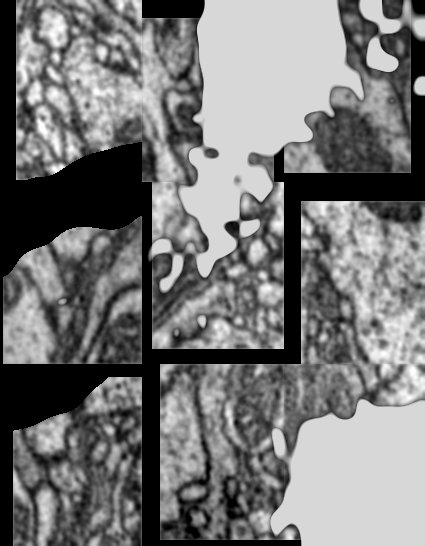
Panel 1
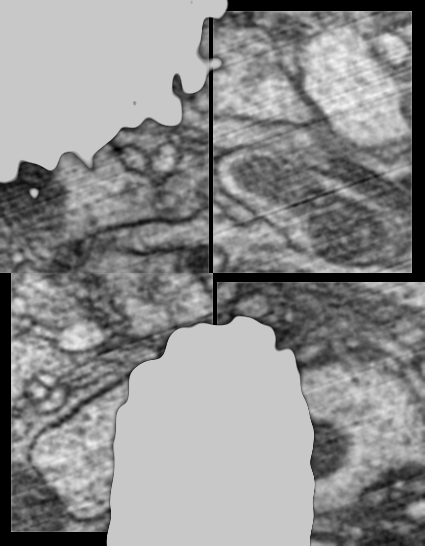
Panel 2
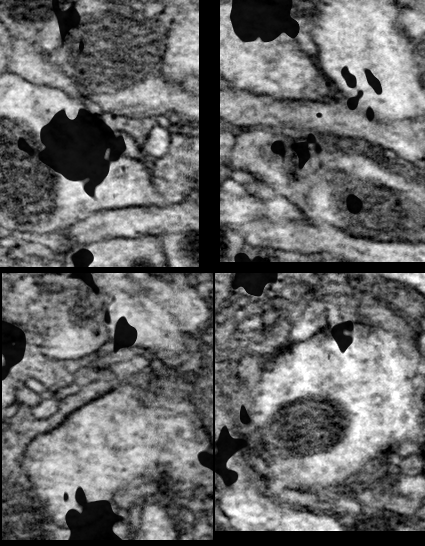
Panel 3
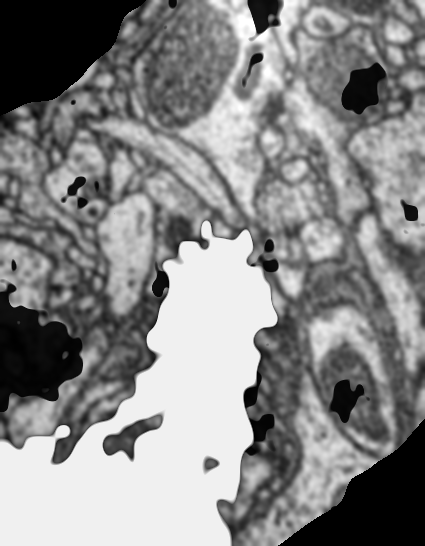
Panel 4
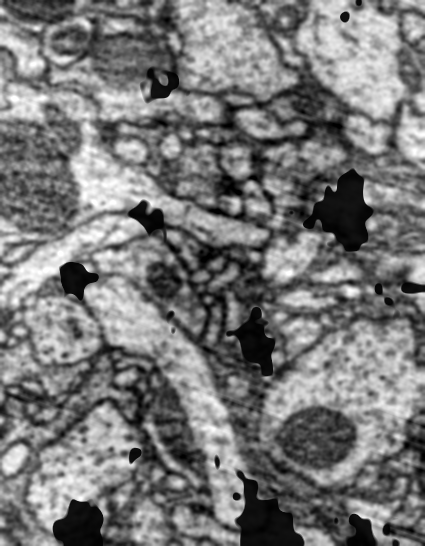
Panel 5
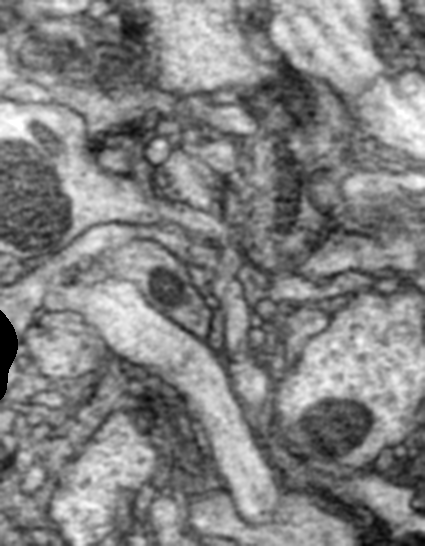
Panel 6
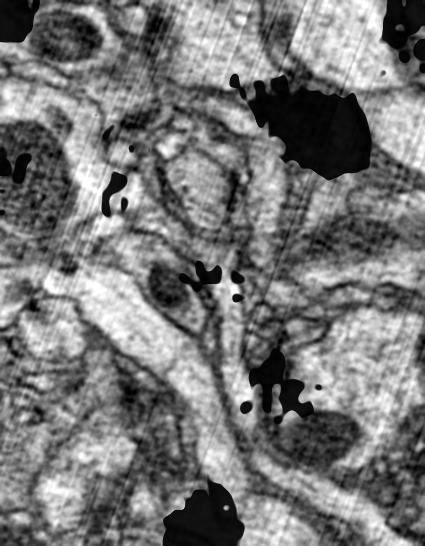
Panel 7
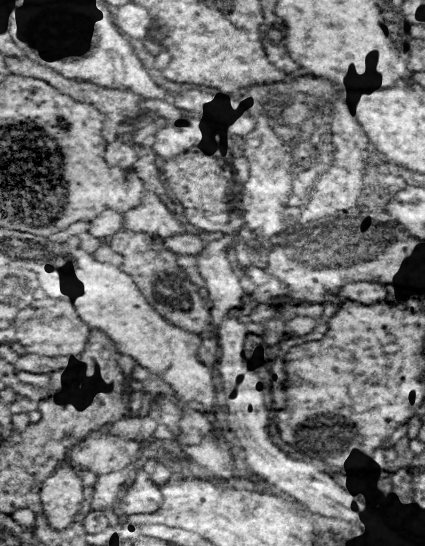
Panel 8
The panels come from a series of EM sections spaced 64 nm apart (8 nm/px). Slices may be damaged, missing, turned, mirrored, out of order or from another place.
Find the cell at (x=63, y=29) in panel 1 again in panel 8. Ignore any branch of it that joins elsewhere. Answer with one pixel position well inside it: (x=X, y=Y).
(x=50, y=327)

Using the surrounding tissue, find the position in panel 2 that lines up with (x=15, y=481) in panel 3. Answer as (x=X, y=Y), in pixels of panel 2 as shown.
(x=24, y=474)

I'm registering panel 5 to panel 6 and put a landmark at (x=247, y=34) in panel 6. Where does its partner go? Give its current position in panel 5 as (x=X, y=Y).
(x=270, y=38)

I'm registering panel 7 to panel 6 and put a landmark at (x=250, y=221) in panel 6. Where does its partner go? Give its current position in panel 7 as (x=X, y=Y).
(x=255, y=225)

